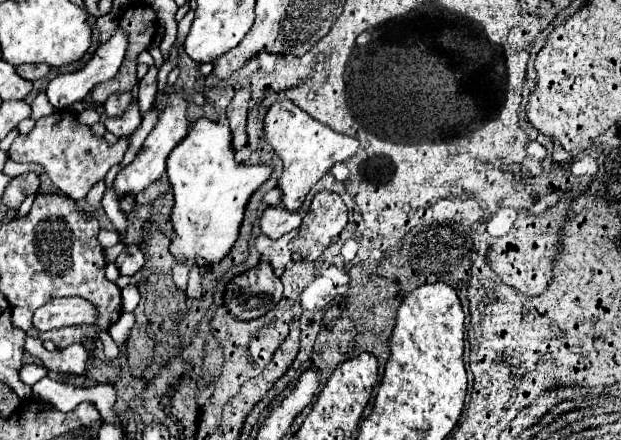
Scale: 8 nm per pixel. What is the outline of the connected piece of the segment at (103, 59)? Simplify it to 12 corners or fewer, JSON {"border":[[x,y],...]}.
{"border":[[119,29],[83,69],[49,81],[55,109],[83,101],[95,85],[115,77],[127,33]]}

